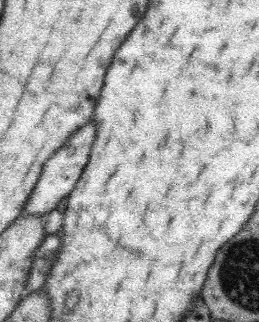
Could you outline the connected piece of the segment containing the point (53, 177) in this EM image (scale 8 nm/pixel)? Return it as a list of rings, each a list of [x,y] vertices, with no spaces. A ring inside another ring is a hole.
[[[91,122],[73,131],[65,144],[62,144],[60,149],[43,163],[41,174],[30,192],[21,215],[42,215],[49,212],[56,208],[61,198],[72,192],[83,167],[87,164],[94,136],[94,125]]]

